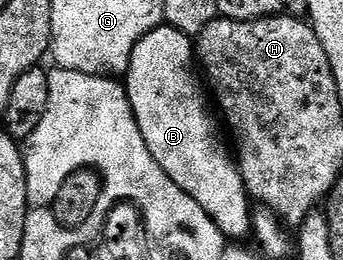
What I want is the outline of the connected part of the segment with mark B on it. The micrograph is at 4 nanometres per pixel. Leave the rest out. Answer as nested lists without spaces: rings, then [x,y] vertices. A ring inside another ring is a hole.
[[[166,25],[153,28],[133,49],[125,86],[141,137],[145,137],[145,145],[157,165],[209,213],[224,240],[243,241],[246,235],[248,238],[253,231],[253,200],[247,194],[228,140],[219,139],[216,116],[197,74],[192,36]]]

